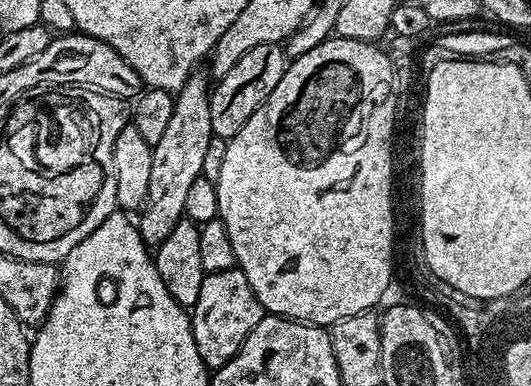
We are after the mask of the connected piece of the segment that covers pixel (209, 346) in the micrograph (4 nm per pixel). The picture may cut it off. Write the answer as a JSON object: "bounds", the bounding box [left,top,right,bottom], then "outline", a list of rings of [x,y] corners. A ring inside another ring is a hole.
{"bounds":[190,268,266,370],"outline":[[[240,268],[205,273],[202,279],[202,291],[198,291],[198,303],[190,307],[192,334],[194,343],[198,343],[198,355],[202,355],[204,364],[209,370],[220,369],[246,343],[246,335],[258,327],[258,323],[266,311],[262,303],[258,303],[258,295],[254,295],[254,287],[250,287],[250,279]]]}

